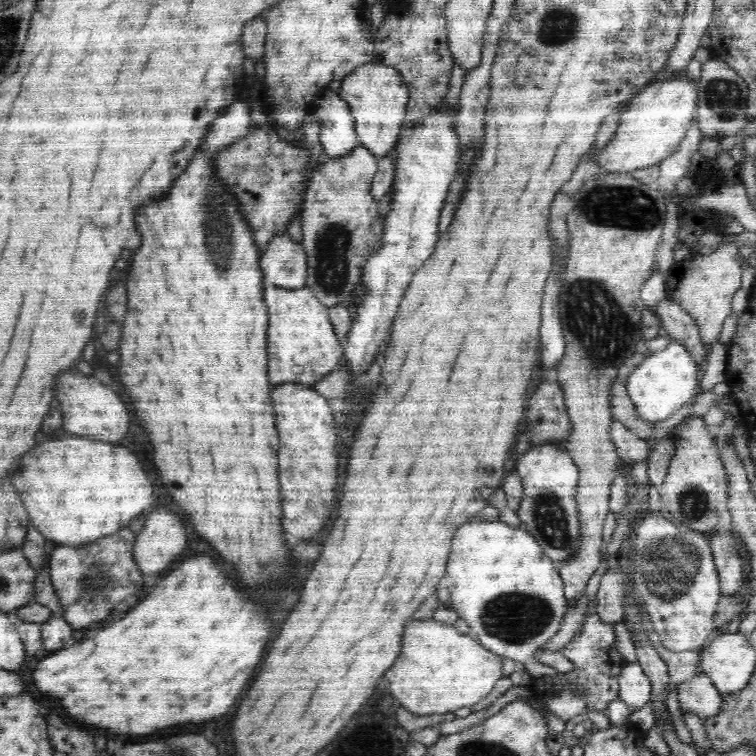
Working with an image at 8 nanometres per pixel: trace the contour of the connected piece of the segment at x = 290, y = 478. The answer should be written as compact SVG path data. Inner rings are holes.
M298 383L274 388L272 404L280 434L280 492L284 492L284 528L296 537L312 538L324 528L336 502L336 420L324 396Z

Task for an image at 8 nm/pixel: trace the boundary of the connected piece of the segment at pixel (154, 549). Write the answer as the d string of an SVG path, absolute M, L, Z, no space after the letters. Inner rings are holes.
M146 510L148 518L142 531L137 534L134 546L134 563L137 568L150 580L158 574L168 571L169 565L176 561L186 548L186 530L180 516L168 510Z

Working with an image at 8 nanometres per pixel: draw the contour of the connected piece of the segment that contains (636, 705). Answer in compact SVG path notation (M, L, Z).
M638 661L626 664L620 672L618 689L615 695L626 702L633 710L640 709L650 700L652 683Z

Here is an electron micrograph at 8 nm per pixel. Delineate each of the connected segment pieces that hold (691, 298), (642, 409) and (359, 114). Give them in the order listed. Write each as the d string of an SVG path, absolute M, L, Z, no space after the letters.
M734 243L720 244L718 250L704 256L696 254L694 260L684 259L682 274L676 276L676 266L671 268L672 274L667 278L667 296L682 307L697 324L701 341L708 347L719 340L724 320L732 314L732 297L741 287L743 269L738 260L738 245Z
M671 342L664 349L646 353L646 357L625 381L627 393L632 399L634 410L641 422L658 422L666 420L684 404L698 394L700 373L703 367L698 367L685 346Z
M369 63L356 68L341 83L340 92L337 93L350 107L360 145L376 156L388 155L398 143L400 130L406 125L409 91L400 74L391 67Z

